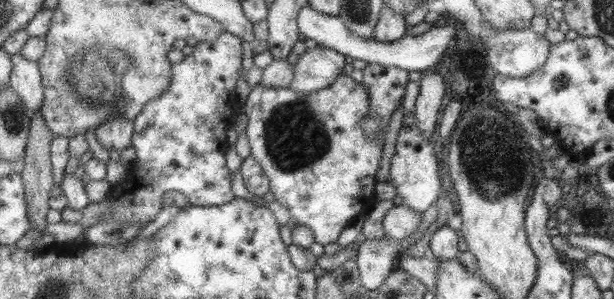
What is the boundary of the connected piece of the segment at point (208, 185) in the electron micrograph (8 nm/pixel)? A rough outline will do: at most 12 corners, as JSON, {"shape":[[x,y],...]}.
{"shape":[[223,31],[169,67],[132,120],[134,161],[89,226],[153,220],[170,190],[229,202],[225,132],[242,40]]}

